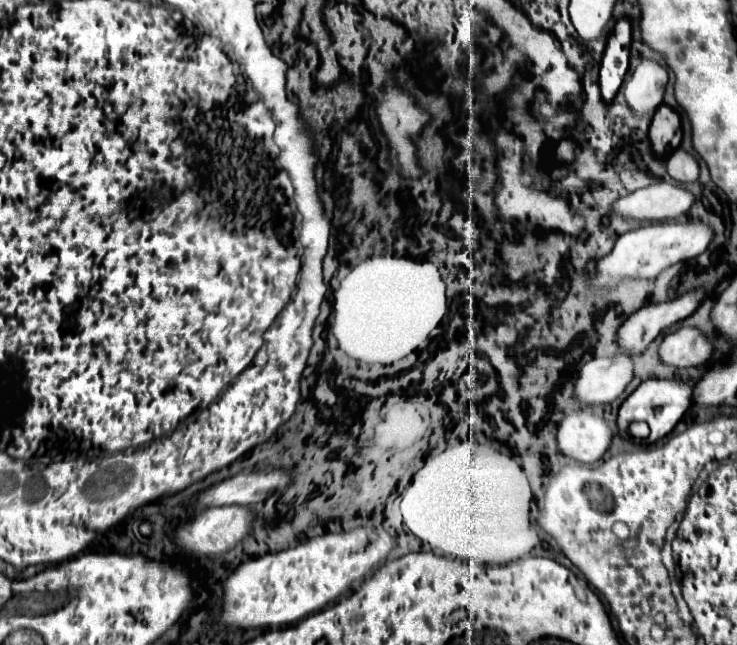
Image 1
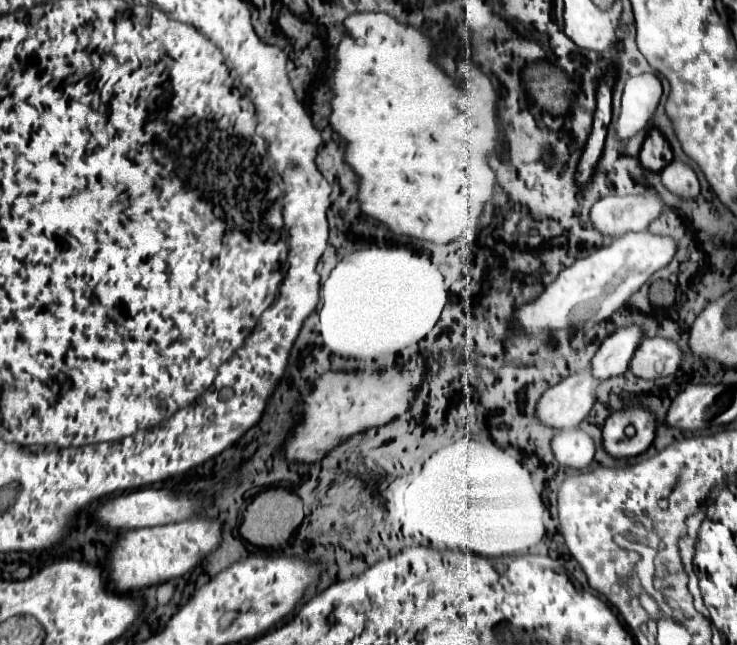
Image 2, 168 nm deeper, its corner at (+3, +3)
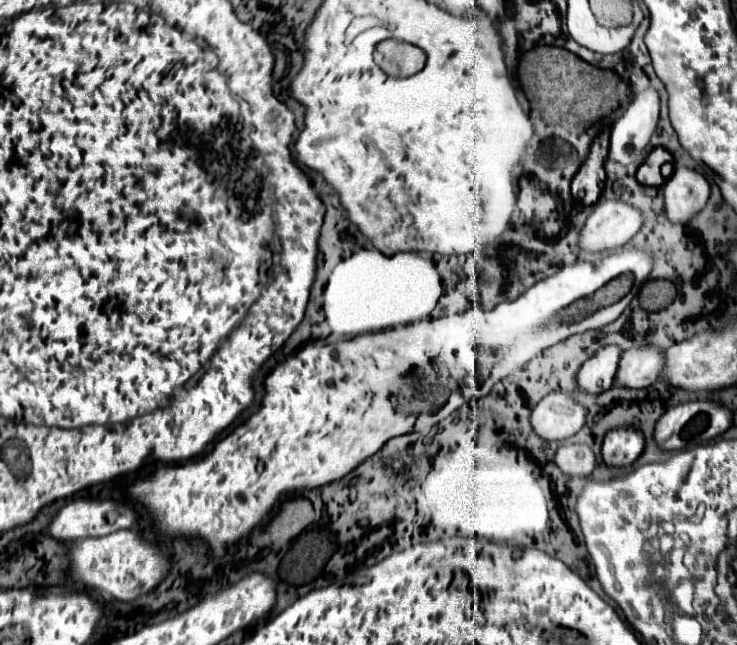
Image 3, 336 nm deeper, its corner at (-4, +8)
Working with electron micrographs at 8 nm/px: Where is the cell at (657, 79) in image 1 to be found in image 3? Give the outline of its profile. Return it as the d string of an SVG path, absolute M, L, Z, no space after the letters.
M648 88L636 92L626 112L616 120L610 134L608 160L622 166L642 164L644 150L656 130L660 112L660 98L656 90Z

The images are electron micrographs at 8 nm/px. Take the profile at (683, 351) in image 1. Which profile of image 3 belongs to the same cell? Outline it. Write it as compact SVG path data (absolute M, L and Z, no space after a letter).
M630 348L620 354L614 384L622 388L646 388L656 382L664 366L664 352L656 348Z

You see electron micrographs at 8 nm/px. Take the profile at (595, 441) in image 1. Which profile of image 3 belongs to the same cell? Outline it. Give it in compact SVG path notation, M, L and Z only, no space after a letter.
M562 444L556 450L554 464L568 476L590 476L596 466L596 458L584 444Z

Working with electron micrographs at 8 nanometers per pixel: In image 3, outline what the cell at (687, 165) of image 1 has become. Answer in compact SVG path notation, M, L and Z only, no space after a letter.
M676 168L662 186L664 212L672 224L688 224L710 196L710 186L702 174L690 168Z

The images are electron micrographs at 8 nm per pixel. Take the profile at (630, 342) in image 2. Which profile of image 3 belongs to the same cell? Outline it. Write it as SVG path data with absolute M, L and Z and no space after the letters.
M604 346L592 358L588 358L588 362L584 362L576 374L578 390L584 390L588 394L600 394L612 388L620 352L622 350L618 346Z

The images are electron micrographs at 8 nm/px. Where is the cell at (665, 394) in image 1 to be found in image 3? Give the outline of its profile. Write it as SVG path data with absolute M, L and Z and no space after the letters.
M634 428L610 430L602 444L602 460L606 466L630 466L644 448L644 438Z

